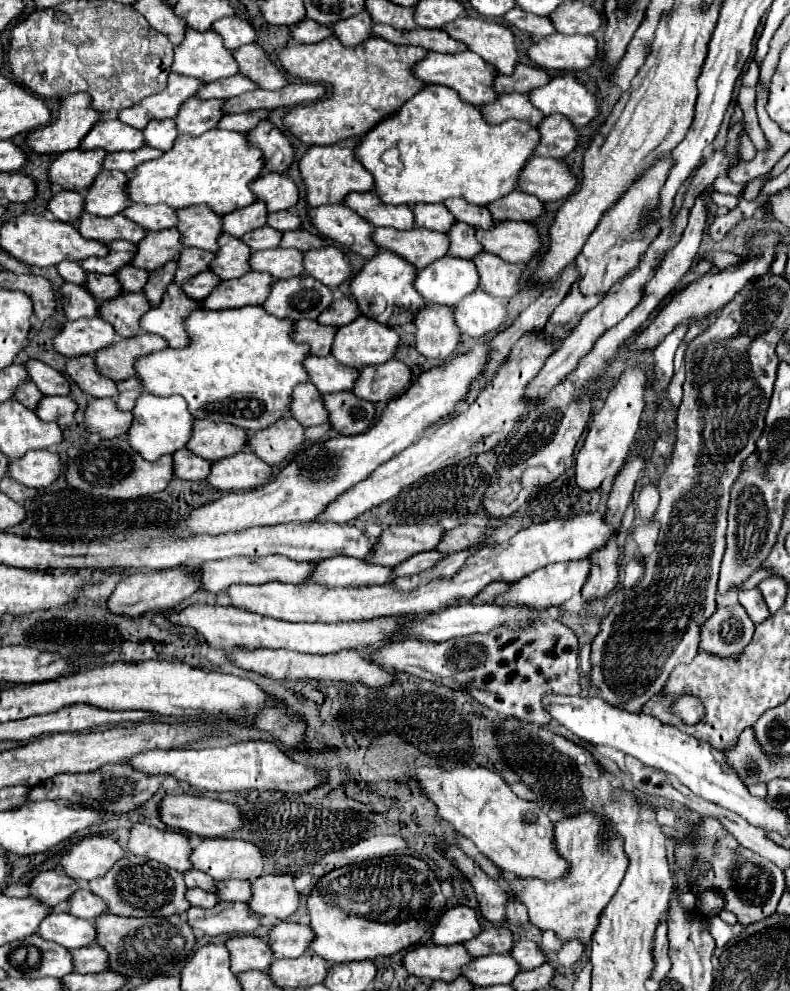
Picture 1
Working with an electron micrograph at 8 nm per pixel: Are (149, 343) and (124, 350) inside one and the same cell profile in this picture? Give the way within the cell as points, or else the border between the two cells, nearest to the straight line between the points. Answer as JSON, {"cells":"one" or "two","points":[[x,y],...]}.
{"cells":"one","points":[[135,343]]}

